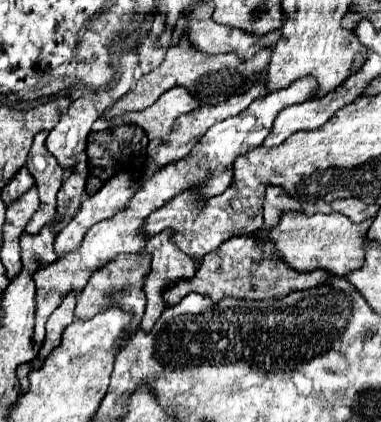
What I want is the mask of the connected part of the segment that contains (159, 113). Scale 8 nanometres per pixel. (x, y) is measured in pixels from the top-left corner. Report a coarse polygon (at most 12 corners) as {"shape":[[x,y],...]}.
{"shape":[[174,87],[144,111],[124,113],[110,125],[138,125],[162,141],[176,117],[198,101]]}

